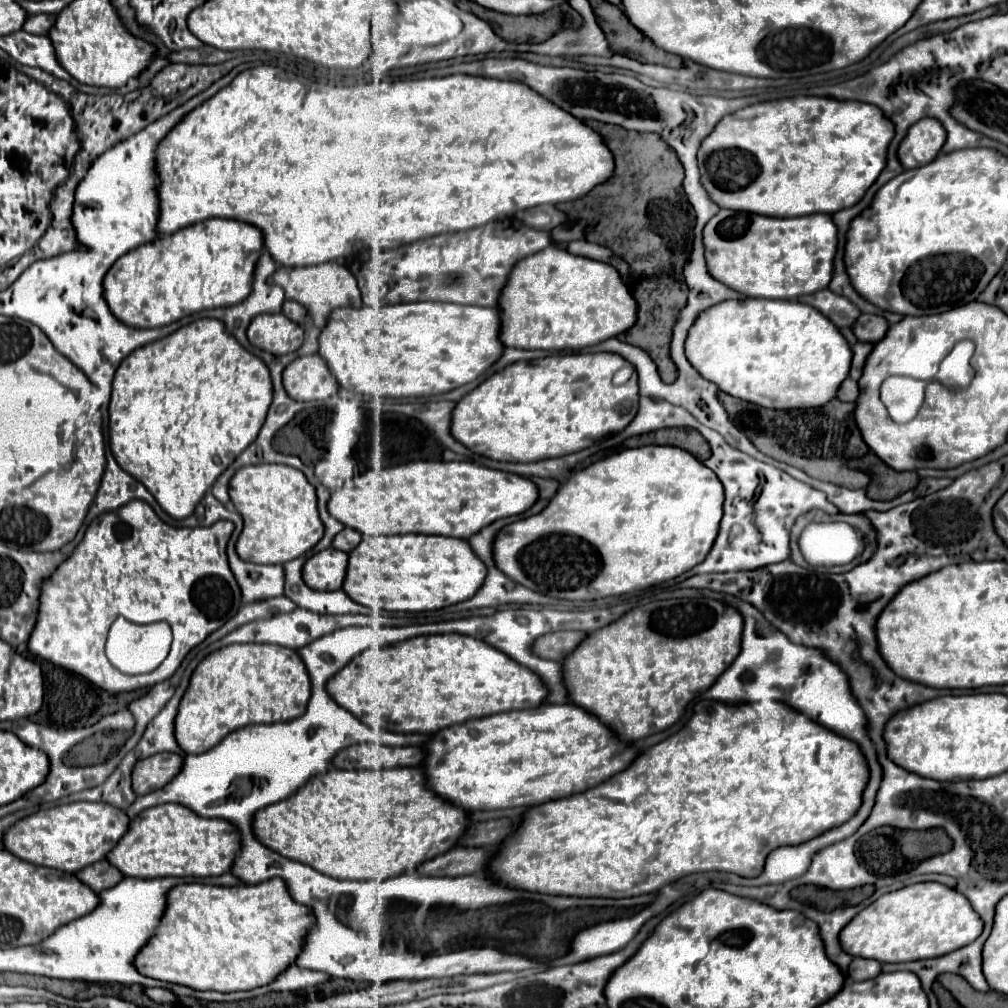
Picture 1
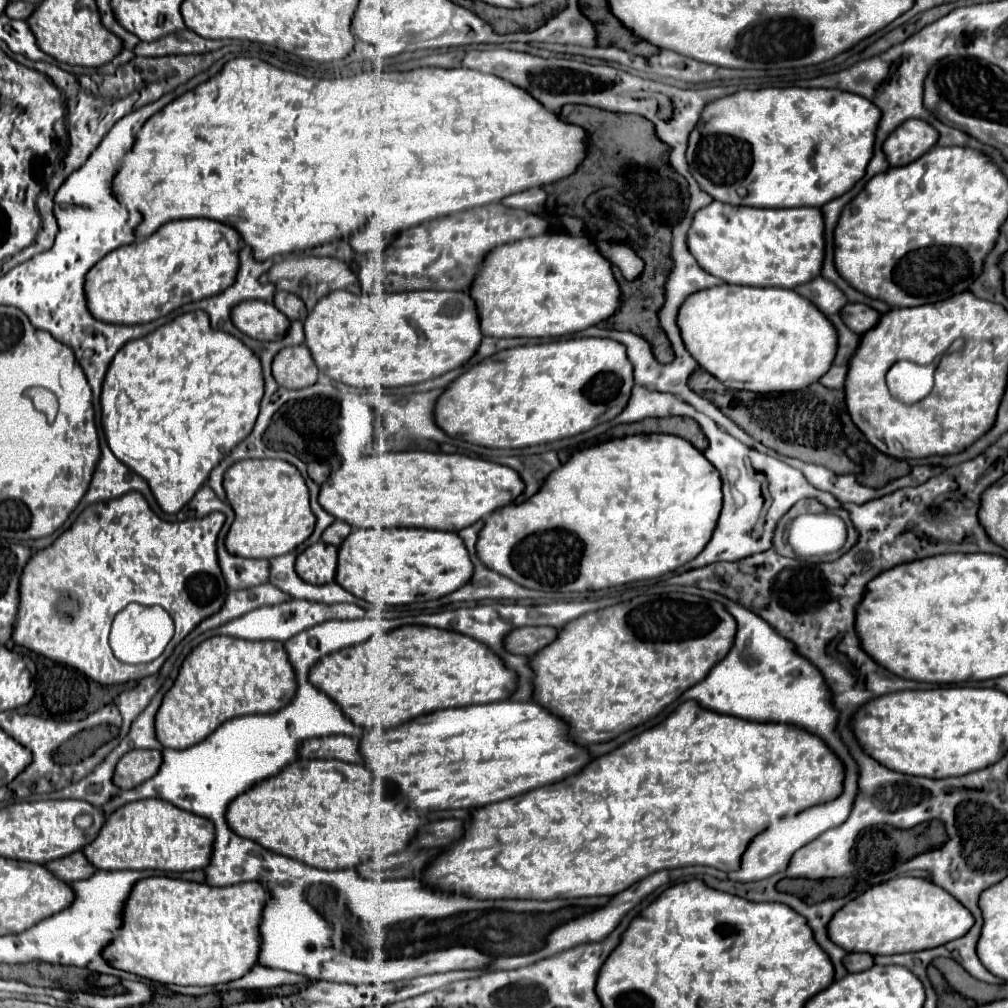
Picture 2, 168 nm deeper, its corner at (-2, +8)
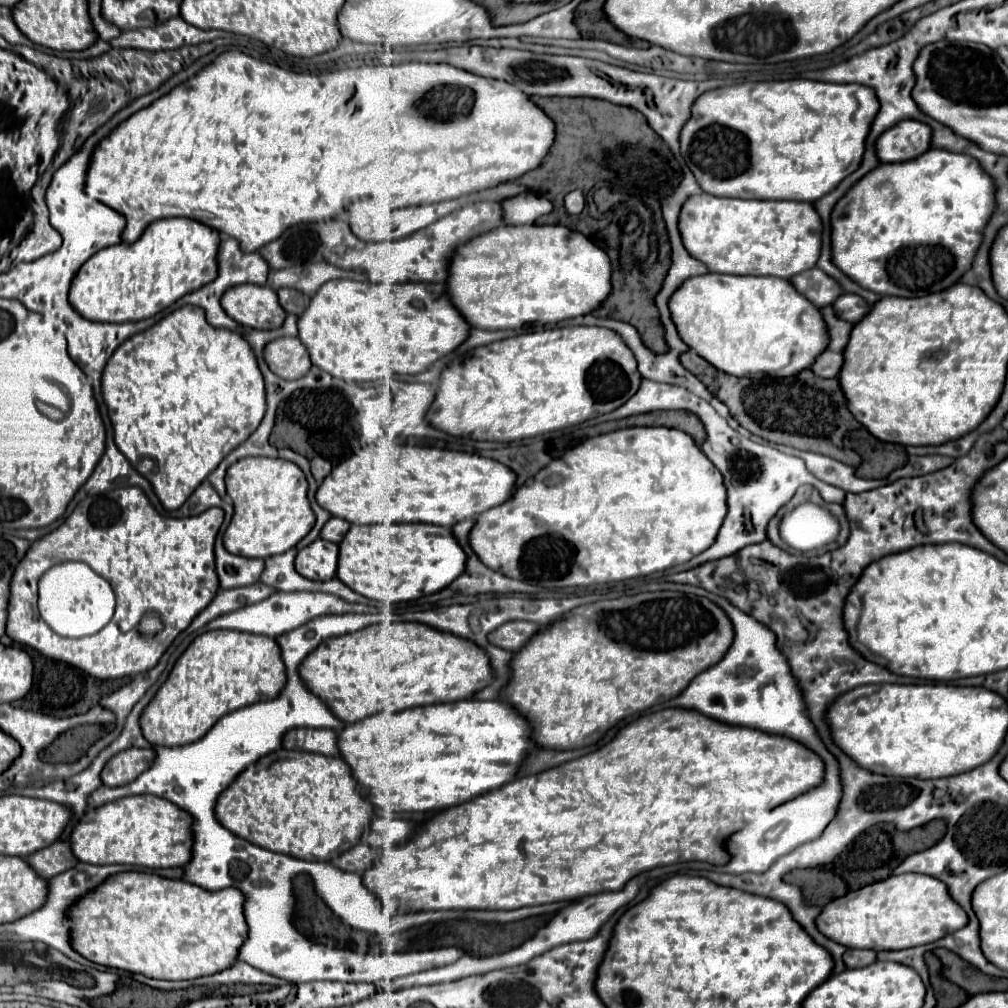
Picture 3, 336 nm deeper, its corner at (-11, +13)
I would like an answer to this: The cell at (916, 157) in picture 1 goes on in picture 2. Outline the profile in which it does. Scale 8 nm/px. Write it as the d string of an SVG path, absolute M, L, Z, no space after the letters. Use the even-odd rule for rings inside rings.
M906 120L884 142L882 150L890 166L904 166L918 160L938 142L938 130L924 120Z

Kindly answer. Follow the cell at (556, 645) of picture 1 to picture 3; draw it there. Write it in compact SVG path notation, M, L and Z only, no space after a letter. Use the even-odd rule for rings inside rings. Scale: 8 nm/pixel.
M509 621L501 627L497 627L495 631L491 631L487 635L489 643L493 643L495 647L501 647L505 651L515 653L517 649L521 649L521 645L525 645L525 641L529 641L529 637L533 637L537 633L537 625L529 623L529 621Z

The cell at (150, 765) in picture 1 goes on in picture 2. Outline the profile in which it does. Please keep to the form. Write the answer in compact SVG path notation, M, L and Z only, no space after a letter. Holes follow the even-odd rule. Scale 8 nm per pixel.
M130 750L120 758L114 772L114 782L122 790L140 786L142 782L156 776L162 766L160 750Z

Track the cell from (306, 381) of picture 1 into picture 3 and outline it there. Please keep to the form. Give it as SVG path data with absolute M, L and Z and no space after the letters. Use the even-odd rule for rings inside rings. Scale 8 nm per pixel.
M277 337L263 349L263 359L269 369L281 379L299 379L311 369L305 345L297 337Z

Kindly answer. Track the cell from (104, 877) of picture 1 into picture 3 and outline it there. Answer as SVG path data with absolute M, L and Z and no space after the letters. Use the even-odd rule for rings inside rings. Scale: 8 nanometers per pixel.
M57 841L49 847L43 847L31 855L27 855L25 861L43 879L55 877L57 873L63 873L65 869L71 869L77 863L67 841Z

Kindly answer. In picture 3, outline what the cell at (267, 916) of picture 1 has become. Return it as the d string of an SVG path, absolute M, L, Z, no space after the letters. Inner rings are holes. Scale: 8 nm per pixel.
M117 873L69 907L69 943L79 955L105 967L171 981L205 977L235 963L237 949L241 947L241 941L245 941L245 917L241 913L243 901L239 889L205 891L187 881L163 879L153 873Z

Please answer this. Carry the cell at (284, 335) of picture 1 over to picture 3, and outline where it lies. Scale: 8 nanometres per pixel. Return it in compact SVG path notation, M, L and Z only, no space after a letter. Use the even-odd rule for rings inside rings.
M235 285L223 293L221 307L231 319L253 329L277 329L285 321L277 293L267 285Z

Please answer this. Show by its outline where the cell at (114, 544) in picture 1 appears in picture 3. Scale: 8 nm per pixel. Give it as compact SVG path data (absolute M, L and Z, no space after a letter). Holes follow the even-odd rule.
M121 487L97 497L85 497L55 531L33 541L15 567L5 633L15 643L33 647L43 657L63 661L97 679L119 679L153 669L171 641L219 591L213 569L213 543L221 523L223 509L219 507L195 517L163 517L137 487ZM61 561L87 563L111 583L117 595L113 621L93 637L59 637L37 615L37 581L45 569ZM147 613L157 613L163 629L149 639L131 635L131 629L137 629Z

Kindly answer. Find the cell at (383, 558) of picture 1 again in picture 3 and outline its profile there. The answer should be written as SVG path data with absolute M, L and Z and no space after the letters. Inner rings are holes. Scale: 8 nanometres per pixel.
M425 523L351 525L339 543L337 577L355 593L383 603L413 601L455 581L465 569L465 553L453 541L449 527Z

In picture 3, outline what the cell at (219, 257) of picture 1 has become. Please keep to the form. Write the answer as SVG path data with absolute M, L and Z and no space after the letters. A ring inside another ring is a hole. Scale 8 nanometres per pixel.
M185 217L153 221L153 225L149 225L135 243L117 243L109 249L101 249L85 261L71 281L69 303L73 303L71 307L85 319L99 323L125 323L151 317L175 303L179 297L201 289L217 277L217 249L219 233L205 229L205 225L197 225L197 221L189 221Z

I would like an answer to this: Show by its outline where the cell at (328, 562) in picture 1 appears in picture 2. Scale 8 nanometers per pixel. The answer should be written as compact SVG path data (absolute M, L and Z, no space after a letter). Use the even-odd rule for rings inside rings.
M316 542L308 546L296 558L296 572L308 584L328 584L336 578L338 548L326 542Z

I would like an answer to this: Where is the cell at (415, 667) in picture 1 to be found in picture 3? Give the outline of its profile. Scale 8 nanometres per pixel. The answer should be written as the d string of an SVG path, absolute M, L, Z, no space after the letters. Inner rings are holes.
M375 623L349 635L325 639L305 657L305 661L301 661L299 677L337 719L355 723L379 711L397 713L409 707L471 699L479 689L489 685L493 673L489 673L489 659L477 645L469 645L469 641L461 641L451 633L437 631L423 623Z

